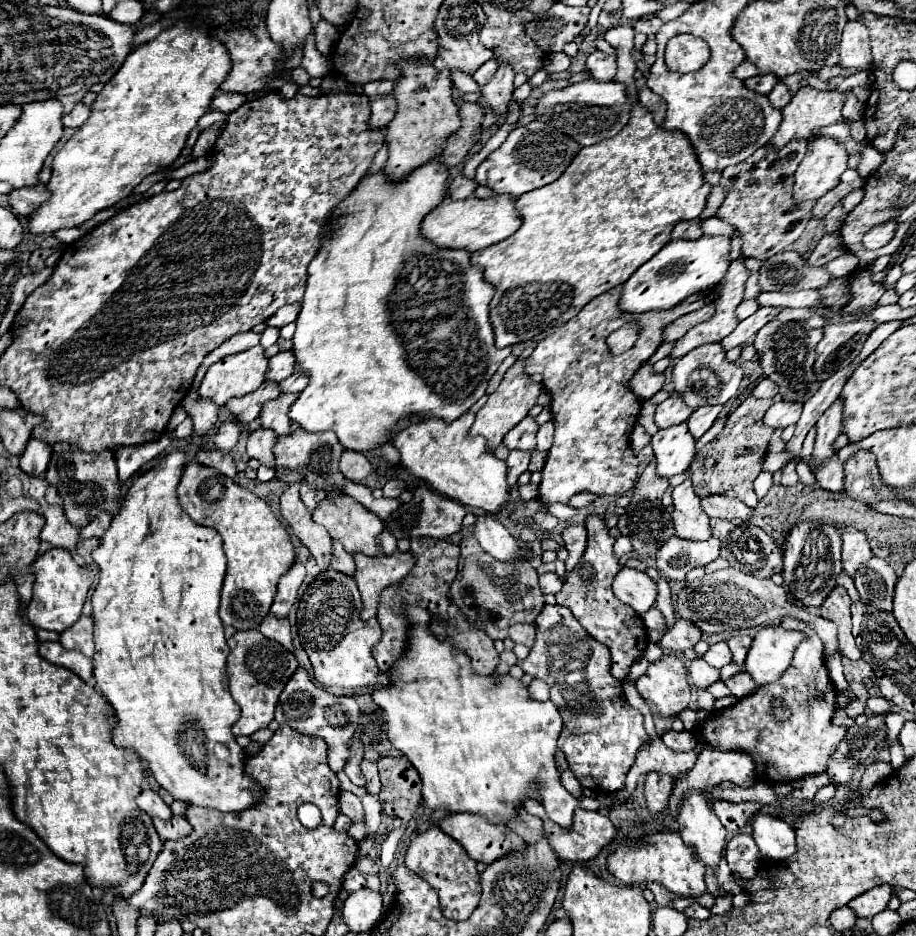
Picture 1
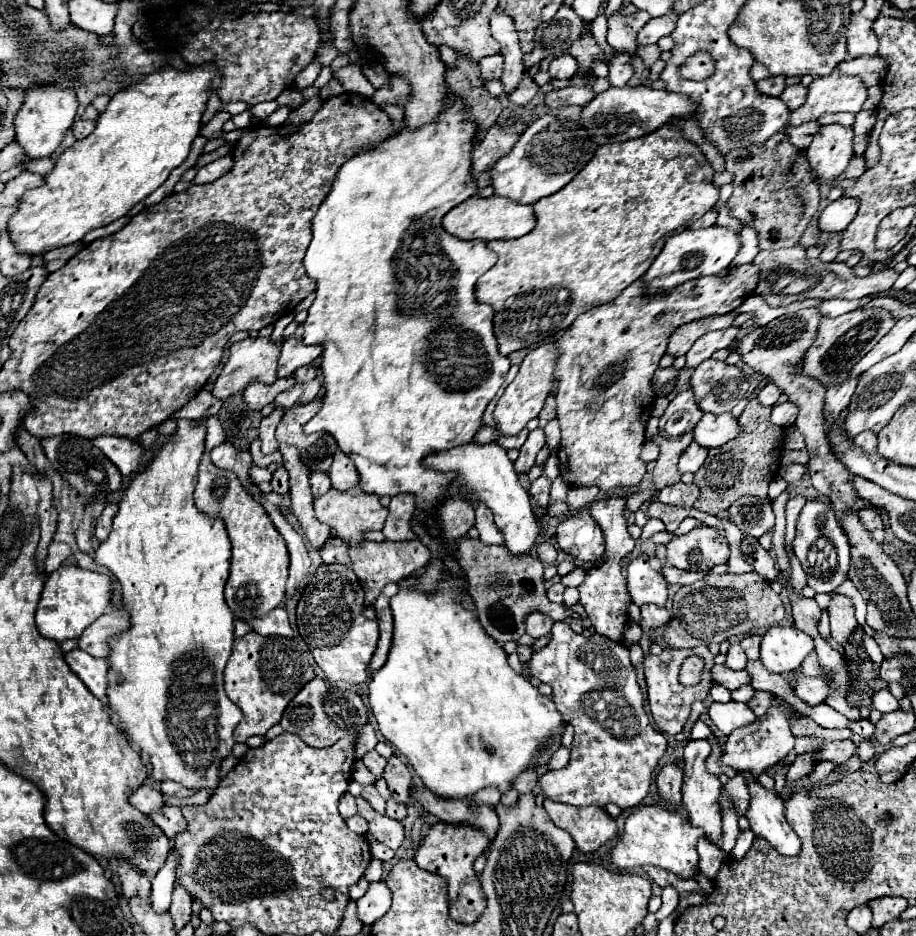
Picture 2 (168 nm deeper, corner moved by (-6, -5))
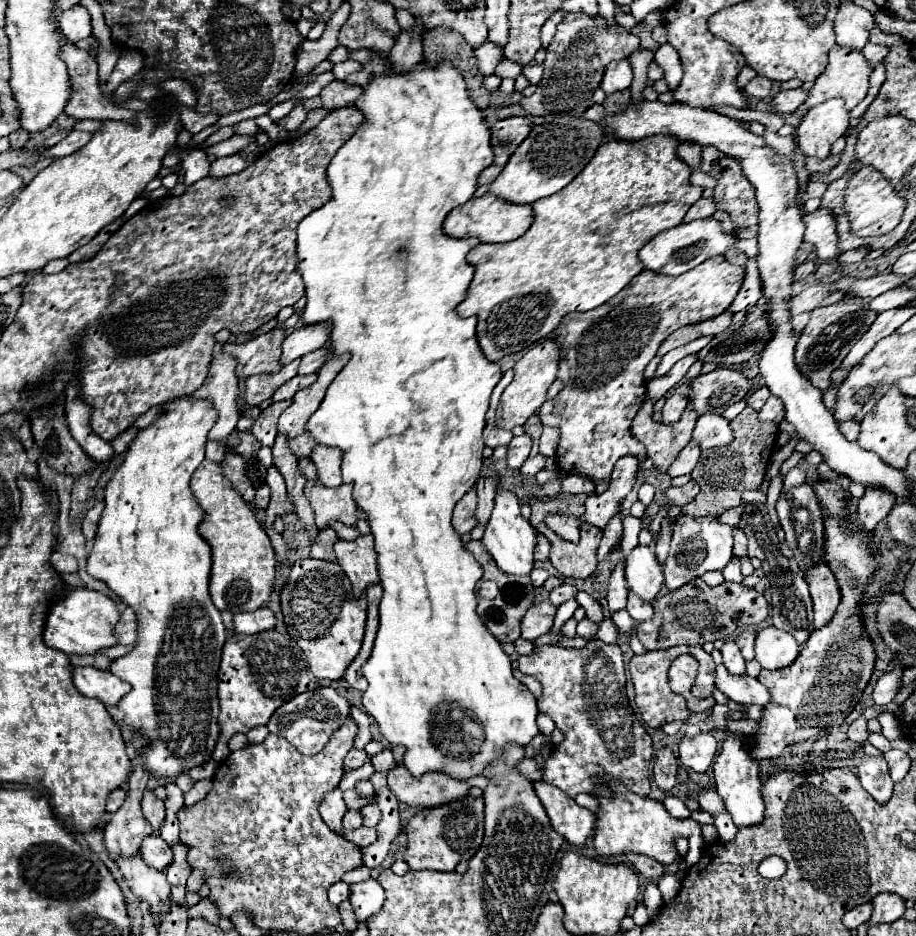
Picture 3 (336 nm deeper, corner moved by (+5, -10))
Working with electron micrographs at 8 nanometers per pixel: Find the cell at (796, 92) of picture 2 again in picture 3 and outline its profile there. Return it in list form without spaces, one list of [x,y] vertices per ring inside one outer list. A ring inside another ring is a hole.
[[[791,89],[791,91],[779,91],[771,103],[777,113],[787,115],[787,113],[793,113],[805,99],[807,99],[807,91]]]

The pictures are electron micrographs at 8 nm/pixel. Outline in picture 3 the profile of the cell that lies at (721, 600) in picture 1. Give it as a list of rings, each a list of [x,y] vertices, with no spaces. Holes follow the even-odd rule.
[[[693,579],[685,587],[669,591],[655,601],[653,619],[637,625],[637,637],[647,651],[669,649],[675,645],[703,645],[717,639],[733,639],[739,631],[761,625],[769,615],[769,603],[763,593],[747,589],[741,583],[723,581],[717,587],[705,585],[701,579]]]

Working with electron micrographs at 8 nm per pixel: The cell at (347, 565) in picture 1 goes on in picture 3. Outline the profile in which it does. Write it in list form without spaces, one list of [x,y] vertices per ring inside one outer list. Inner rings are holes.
[[[323,529],[319,537],[311,543],[311,557],[315,559],[325,559],[325,561],[335,561],[335,551],[333,545],[339,541],[337,533],[333,529]]]

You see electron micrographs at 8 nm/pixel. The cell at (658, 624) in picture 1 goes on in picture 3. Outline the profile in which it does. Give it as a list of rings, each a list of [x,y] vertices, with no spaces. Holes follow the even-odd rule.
[[[629,593],[627,611],[629,611],[629,615],[631,615],[637,623],[653,617],[653,605],[649,605],[649,603],[645,603],[645,601],[637,599],[637,595],[633,595],[633,593]]]

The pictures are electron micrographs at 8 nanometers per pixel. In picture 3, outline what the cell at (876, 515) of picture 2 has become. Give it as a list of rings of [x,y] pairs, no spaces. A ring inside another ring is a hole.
[[[867,489],[865,495],[857,501],[857,523],[861,527],[865,527],[867,531],[875,529],[875,525],[885,519],[885,515],[891,511],[891,507],[895,505],[895,495],[889,495],[887,491],[881,489]]]

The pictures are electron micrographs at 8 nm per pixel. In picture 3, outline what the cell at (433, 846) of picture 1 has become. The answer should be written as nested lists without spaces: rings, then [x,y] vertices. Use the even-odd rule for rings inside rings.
[[[463,799],[461,803],[447,803],[445,807],[433,807],[433,811],[419,811],[405,827],[407,853],[405,861],[409,869],[433,869],[455,871],[461,859],[471,859],[477,853],[483,839],[483,799]]]

